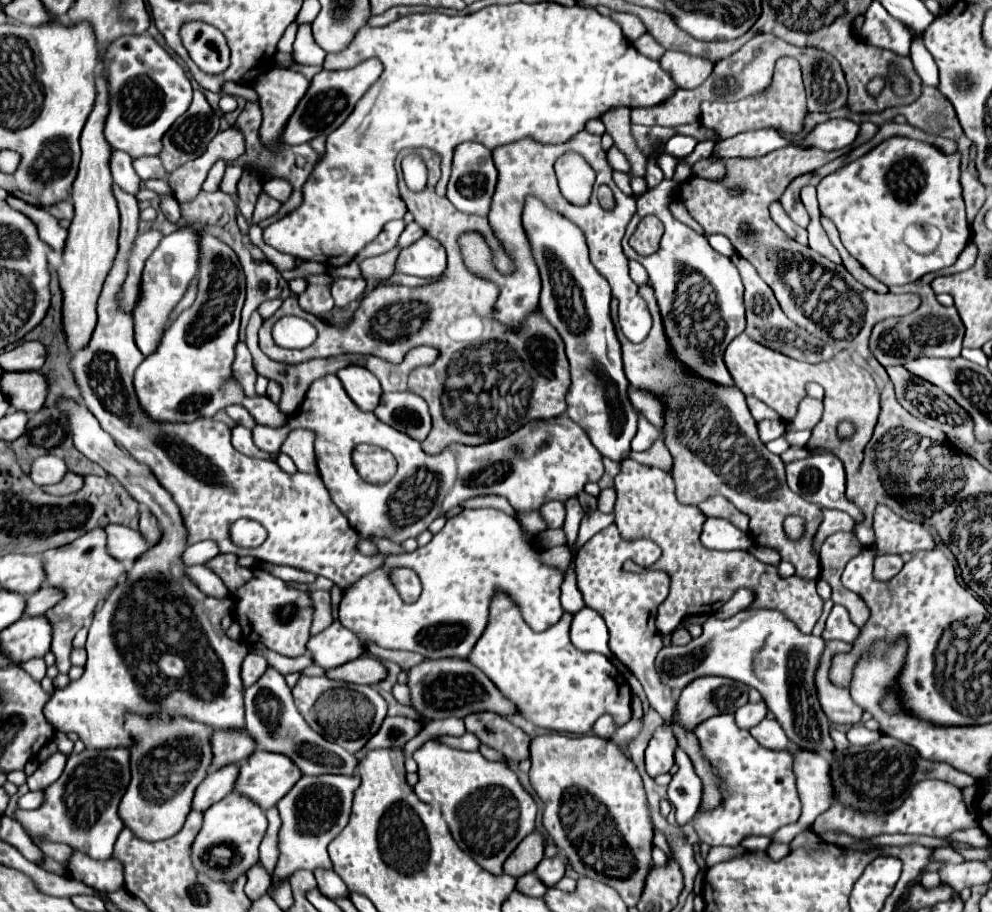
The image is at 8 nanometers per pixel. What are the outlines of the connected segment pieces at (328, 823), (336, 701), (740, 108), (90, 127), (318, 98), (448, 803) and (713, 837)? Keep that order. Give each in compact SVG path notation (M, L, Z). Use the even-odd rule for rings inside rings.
M303 776L277 804L281 816L279 830L279 860L271 876L273 886L289 880L297 870L331 870L333 864L327 854L329 842L347 826L351 812L345 812L345 802L353 800L359 786L359 776Z
M301 676L293 688L293 698L297 710L317 734L321 734L329 742L343 746L353 754L369 742L369 738L379 730L383 718L387 716L387 702L375 688L331 680L327 676L317 678ZM367 704L369 704L369 728L367 728Z
M791 57L777 60L772 82L763 92L763 100L753 100L753 96L749 96L737 102L727 102L727 104L723 102L721 104L711 104L711 102L701 104L701 124L717 134L715 142L721 142L739 132L745 132L751 128L763 128L763 126L771 126L775 130L783 130L789 134L799 134L803 130L805 116L807 116L806 92L801 67Z
M101 70L95 78L97 100L89 120L81 132L81 164L79 174L71 188L71 200L75 204L75 218L69 226L69 238L63 250L63 264L57 268L59 284L63 290L63 326L71 352L87 346L93 328L97 324L97 298L103 282L113 266L119 238L119 210L113 196L113 178L109 170L109 142L105 142L105 114L109 114L109 88L105 72Z
M369 58L351 70L337 70L337 72L321 70L311 80L311 86L309 86L305 98L299 102L295 114L291 116L289 124L285 126L283 140L287 144L305 144L323 132L331 134L333 130L337 130L337 126L341 126L341 122L345 122L345 118L353 112L355 104L361 100L361 96L369 90L369 86L373 86L377 82L381 72L383 72L383 64L377 58Z
M437 740L425 742L413 752L413 758L419 764L415 794L423 802L439 806L453 840L483 866L483 870L501 876L509 854L535 830L537 804L521 786L517 774L507 762L489 762L481 752L455 750Z
M733 714L707 718L695 728L705 758L721 772L725 802L711 812L695 814L693 826L709 846L739 846L745 836L773 836L781 826L799 820L801 802L795 788L793 756L789 750L769 750L735 724Z

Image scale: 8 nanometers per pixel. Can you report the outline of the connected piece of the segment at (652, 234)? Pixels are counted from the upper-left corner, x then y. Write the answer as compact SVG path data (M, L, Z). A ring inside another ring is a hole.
M645 216L629 238L629 244L637 254L653 254L659 246L663 232L664 228L657 216Z

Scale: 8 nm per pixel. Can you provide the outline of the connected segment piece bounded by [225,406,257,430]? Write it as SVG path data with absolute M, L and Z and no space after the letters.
M227 406L227 408L225 408L225 412L227 412L233 420L237 420L239 424L245 424L249 430L257 424L257 422L253 420L253 416L251 416L243 406Z

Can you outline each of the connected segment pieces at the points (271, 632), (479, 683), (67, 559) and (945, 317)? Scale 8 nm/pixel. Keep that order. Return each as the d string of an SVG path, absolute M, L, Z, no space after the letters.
M219 554L207 564L229 588L235 600L235 616L243 630L243 638L249 644L263 642L267 648L297 658L307 652L309 628L313 622L313 602L307 590L297 590L287 586L283 580L255 568L241 568L235 554Z
M439 658L439 660L425 660L409 670L409 690L413 708L421 712L427 720L435 718L465 718L471 712L497 712L501 716L519 714L517 706L513 702L507 702L507 698L497 690L497 686L481 672L477 666L473 666L469 660L463 658Z
M103 528L91 530L67 546L47 550L47 552L43 552L43 558L45 558L45 572L47 572L49 586L57 586L57 588L65 590L65 598L57 606L53 606L45 616L49 618L49 622L53 626L51 652L57 658L55 666L59 668L59 672L67 674L71 668L69 652L73 648L71 646L73 636L77 634L79 628L83 628L85 620L93 616L95 606L107 598L111 588L115 588L117 578L123 574L125 568L119 560L109 556L109 552L105 548L105 530Z
M940 272L929 273L911 283L911 286L917 285L917 289L921 289L919 295L923 300L921 306L913 314L903 316L903 318L887 318L887 320L881 320L879 324L875 324L875 328L871 332L871 352L875 354L875 358L879 360L881 366L903 364L903 362L923 356L923 354L931 354L931 356L937 354L943 358L959 356L965 328L963 328L963 322L955 308L945 308L937 302L931 282L939 275Z

